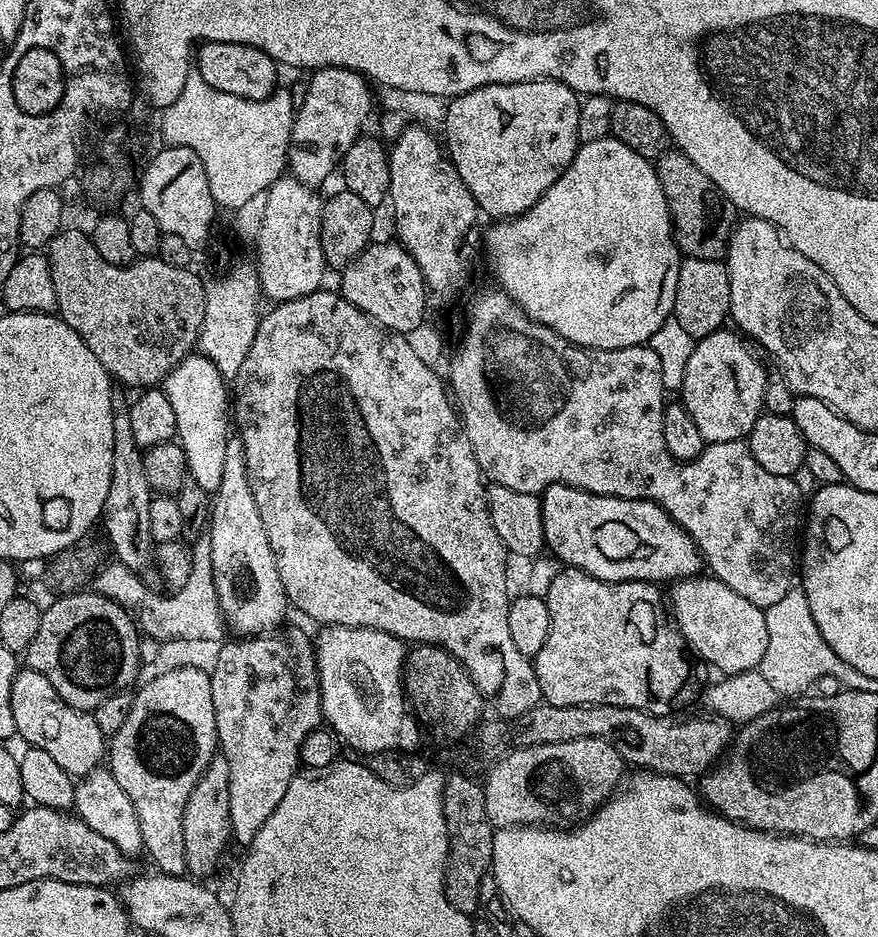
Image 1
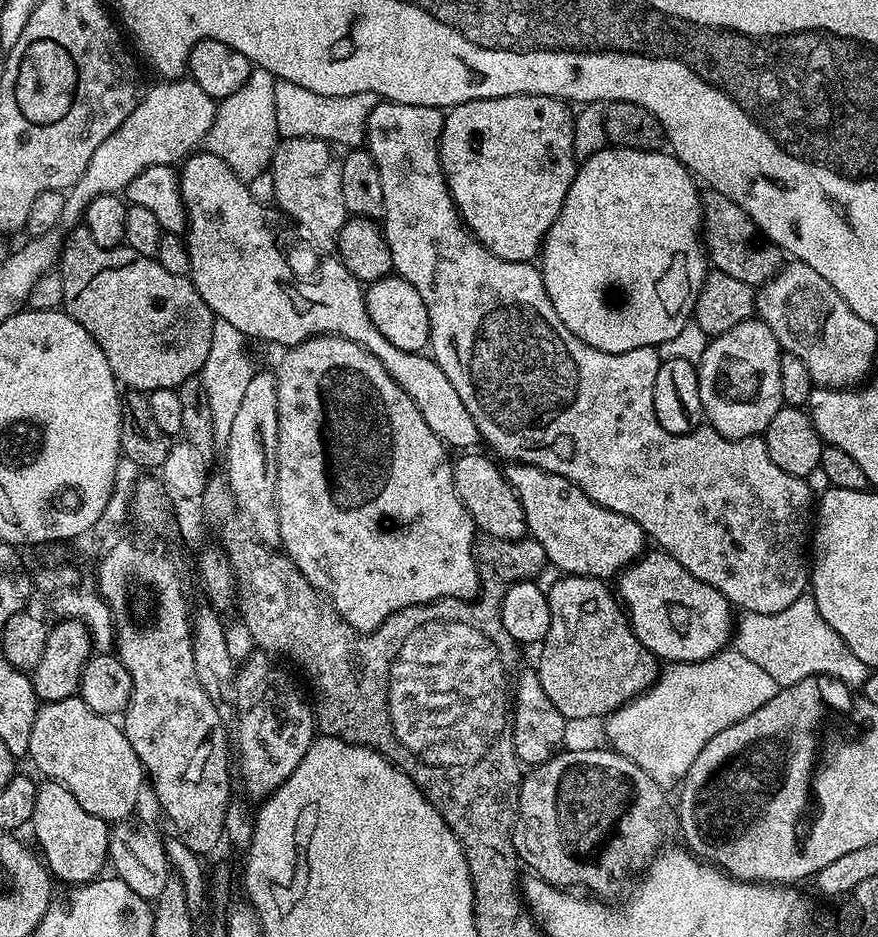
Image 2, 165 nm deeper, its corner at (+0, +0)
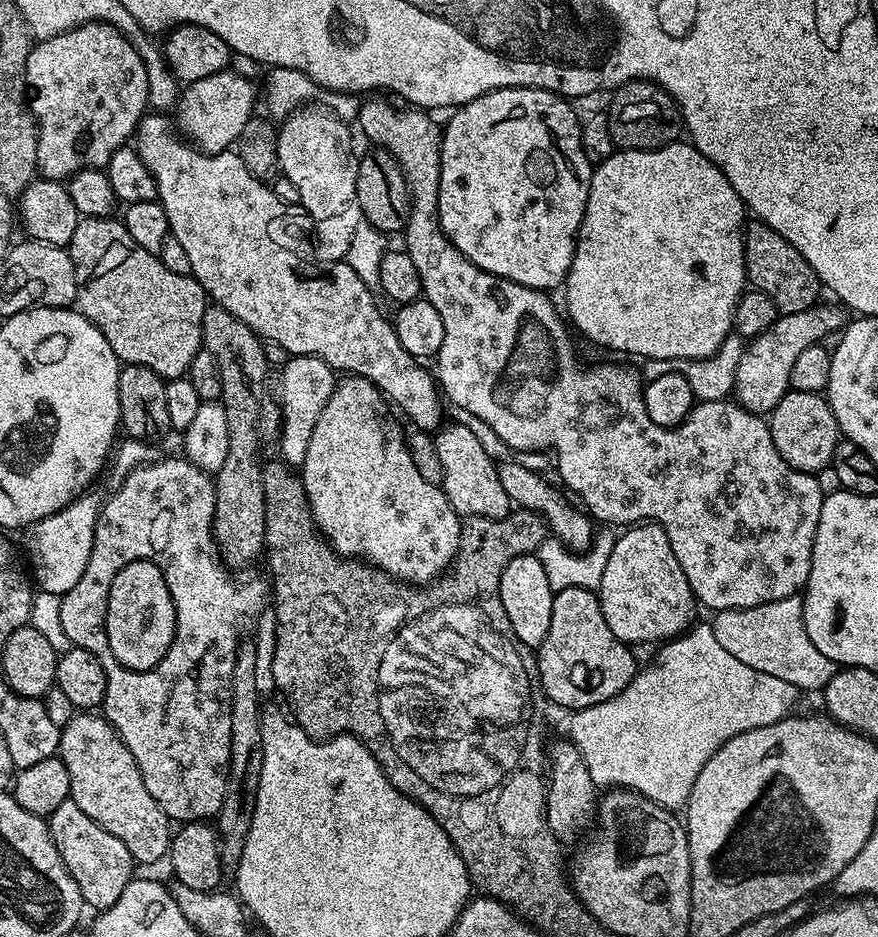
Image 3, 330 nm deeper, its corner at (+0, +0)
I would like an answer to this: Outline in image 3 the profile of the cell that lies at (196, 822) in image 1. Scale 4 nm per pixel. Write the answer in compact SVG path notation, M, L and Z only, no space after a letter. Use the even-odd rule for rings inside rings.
M161 458L152 464L143 464L138 470L131 472L122 482L120 488L111 493L112 497L103 501L100 517L96 519L94 530L94 546L90 550L90 562L86 562L86 570L82 570L82 578L78 578L77 584L64 596L60 597L60 613L62 614L62 626L66 630L66 638L77 648L85 648L99 655L102 666L106 670L106 694L102 705L102 715L114 731L120 735L122 742L134 754L134 762L138 762L138 770L142 774L142 782L146 782L146 790L150 790L150 798L158 802L158 806L168 815L172 822L208 822L220 812L222 798L226 798L226 782L228 781L228 763L230 762L230 706L232 705L232 675L234 674L234 662L236 661L236 649L240 646L242 633L240 623L243 620L252 620L264 608L264 603L270 600L270 584L263 575L244 576L248 574L233 574L226 567L216 551L216 539L212 536L212 523L214 522L214 502L216 501L216 485L209 473L194 466L187 458L180 460L167 460ZM135 560L149 560L160 565L164 570L164 581L172 595L172 601L176 607L176 633L170 650L149 672L135 672L124 668L115 658L108 646L108 639L104 633L104 615L106 614L106 602L108 601L108 587L114 582L114 574L122 570Z

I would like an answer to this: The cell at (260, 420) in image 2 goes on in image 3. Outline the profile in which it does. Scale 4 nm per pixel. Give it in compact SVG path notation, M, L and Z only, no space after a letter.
M317 356L287 357L284 364L284 373L280 376L280 396L278 403L282 413L280 421L279 455L289 466L303 465L306 450L310 446L310 438L314 434L314 426L338 383L337 373L328 363Z

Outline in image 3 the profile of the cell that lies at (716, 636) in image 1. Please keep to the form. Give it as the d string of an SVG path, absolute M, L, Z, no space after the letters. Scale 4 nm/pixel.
M651 522L625 527L617 535L614 550L610 550L610 559L606 561L606 570L603 571L598 595L602 614L606 618L606 626L614 630L614 638L629 646L652 644L655 640L670 641L673 637L679 637L688 631L697 619L696 595L690 590L690 582L686 582L686 574L682 574L682 566L678 566L678 558L674 558L674 550L670 550L666 530Z

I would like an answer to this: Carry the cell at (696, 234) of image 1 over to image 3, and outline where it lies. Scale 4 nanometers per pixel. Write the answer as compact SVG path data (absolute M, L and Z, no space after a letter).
M759 222L749 223L744 234L744 275L755 291L766 294L766 298L774 302L780 314L798 314L821 299L822 285L810 262L806 262L806 258L782 238L782 234Z

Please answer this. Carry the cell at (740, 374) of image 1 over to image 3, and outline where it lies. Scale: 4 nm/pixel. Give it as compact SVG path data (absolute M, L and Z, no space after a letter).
M817 303L798 314L780 314L766 331L747 341L742 362L738 362L738 374L734 396L748 412L768 414L774 406L790 391L790 370L798 354L806 346L821 343L827 332L839 333L846 323L845 309L839 303Z

